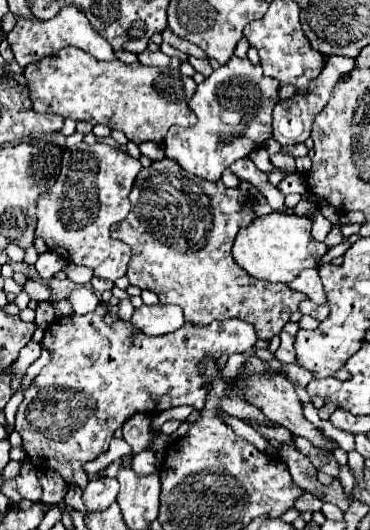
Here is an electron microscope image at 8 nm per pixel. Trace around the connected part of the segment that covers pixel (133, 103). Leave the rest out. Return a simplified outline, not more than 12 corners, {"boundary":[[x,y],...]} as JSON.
{"boundary":[[76,47],[30,63],[36,113],[162,143],[194,125],[178,69]]}

